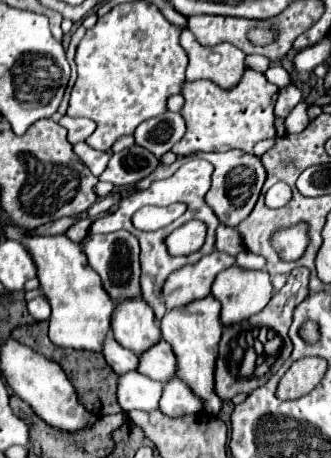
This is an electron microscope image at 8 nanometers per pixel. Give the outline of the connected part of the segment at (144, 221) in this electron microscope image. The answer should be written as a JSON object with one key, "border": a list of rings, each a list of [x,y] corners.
{"border":[[[174,203],[169,206],[157,207],[153,211],[138,212],[134,216],[134,224],[138,230],[158,230],[179,218],[187,209],[184,203]]]}

